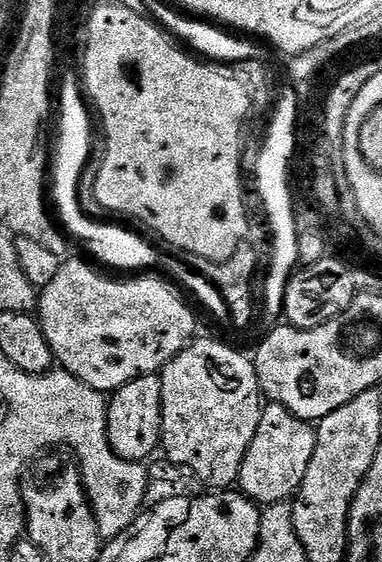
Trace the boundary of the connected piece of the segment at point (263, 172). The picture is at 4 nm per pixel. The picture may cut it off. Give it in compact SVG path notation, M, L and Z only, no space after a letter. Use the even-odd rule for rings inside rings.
M288 87L278 101L268 137L256 163L256 187L272 229L272 261L266 279L266 309L264 311L270 323L279 322L283 316L285 289L299 264L295 208L288 183L290 159L294 153L294 129L297 115L298 97L295 91Z

